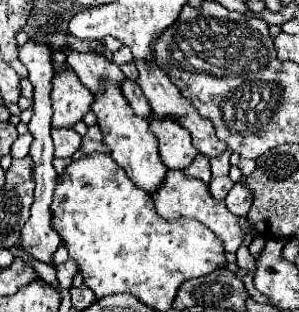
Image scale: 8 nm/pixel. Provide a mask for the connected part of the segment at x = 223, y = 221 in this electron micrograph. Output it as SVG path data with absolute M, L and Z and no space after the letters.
M168 170L164 176L162 186L158 188L158 192L152 192L152 200L154 200L154 208L160 216L164 218L194 218L198 222L202 222L204 226L208 226L222 242L224 242L224 250L226 252L236 252L242 244L244 234L250 234L252 238L256 238L256 232L250 228L250 222L246 218L240 218L236 214L232 214L224 202L214 200L208 192L208 186L198 180L198 178L190 178L186 176L182 170Z

